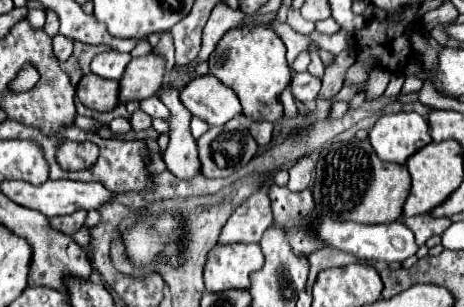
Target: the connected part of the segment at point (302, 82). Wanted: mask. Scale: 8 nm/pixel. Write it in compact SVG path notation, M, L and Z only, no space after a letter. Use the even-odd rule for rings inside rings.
M308 71L306 73L296 73L294 79L292 79L294 99L298 99L302 103L314 101L316 95L318 95L318 91L320 91L320 87L322 87L322 79L310 75Z

